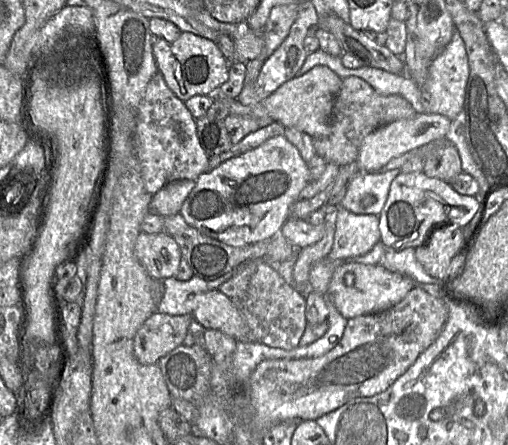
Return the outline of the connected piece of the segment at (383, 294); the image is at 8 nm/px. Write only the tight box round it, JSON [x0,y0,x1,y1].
[327,262,415,319]

